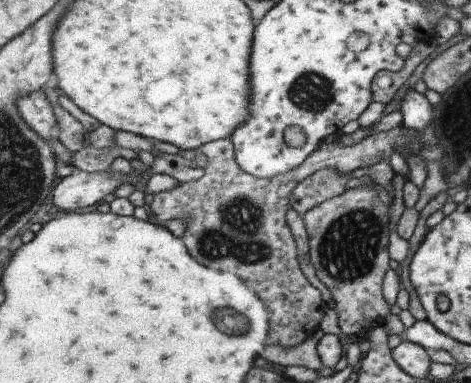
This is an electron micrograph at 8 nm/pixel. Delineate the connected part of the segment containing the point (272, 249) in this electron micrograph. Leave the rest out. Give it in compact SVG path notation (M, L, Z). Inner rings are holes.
M398 126L385 132L366 135L350 146L344 146L340 141L319 145L297 167L285 173L275 174L272 178L254 178L242 171L235 161L231 142L228 139L216 139L200 148L200 152L208 161L200 178L178 183L174 190L154 193L148 205L160 222L185 222L180 240L198 264L240 276L242 282L246 282L255 295L258 294L269 312L266 344L278 345L283 349L295 347L308 334L317 330L318 322L322 320L327 306L322 301L318 289L312 287L304 278L296 260L295 242L285 217L286 209L290 207L287 198L291 190L303 178L320 169L336 169L339 173L350 174L351 170L370 166L381 160L388 162L390 152L394 148L403 157L406 144L412 142L412 155L428 167L428 173L423 179L423 188L419 189L418 199L413 206L419 213L438 192L448 188L445 183L446 176L437 160L429 162L421 159L417 151L424 143L417 140L415 132L409 133L413 137L408 134L402 136Z

